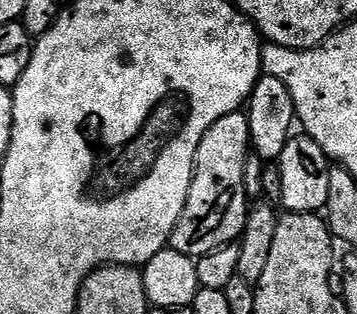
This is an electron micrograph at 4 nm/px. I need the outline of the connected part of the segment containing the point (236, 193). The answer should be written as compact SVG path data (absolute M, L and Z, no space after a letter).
M245 111L228 114L210 127L194 159L188 202L172 230L169 247L185 256L197 258L225 244L233 244L241 237L248 215L244 170L251 155L250 127Z

